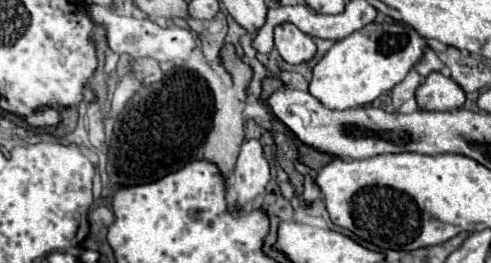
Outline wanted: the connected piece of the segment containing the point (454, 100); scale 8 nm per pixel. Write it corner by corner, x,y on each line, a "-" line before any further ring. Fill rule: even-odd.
431,72
423,86
417,88
417,104
421,110
453,110
461,108
465,104
465,92
463,88
449,76
443,76
441,72

